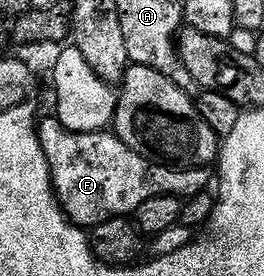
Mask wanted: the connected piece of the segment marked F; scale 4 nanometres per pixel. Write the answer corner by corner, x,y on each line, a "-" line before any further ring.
52,118
52,120
41,119
38,124
38,135
40,138
40,145
42,150
46,154
48,159
48,165
50,166
50,174
52,175
52,188
56,191
56,199
60,202
60,209
64,212
64,215
76,225
77,228
85,230
91,230
96,225
106,222
107,220
114,220
117,218
128,218
136,213
138,206
142,206
142,202
146,202
150,198
155,196
179,196
181,198
187,198
190,196
197,196
198,193
205,191
209,187
208,183
213,183
214,176
208,168
190,168
185,167
183,170
177,170
175,167
167,164
157,164
154,160
147,160
145,156
139,156
134,150
130,150
130,146
126,146
120,140
120,137
113,134
111,131
105,130
103,132
72,132
65,125
61,124
59,119

